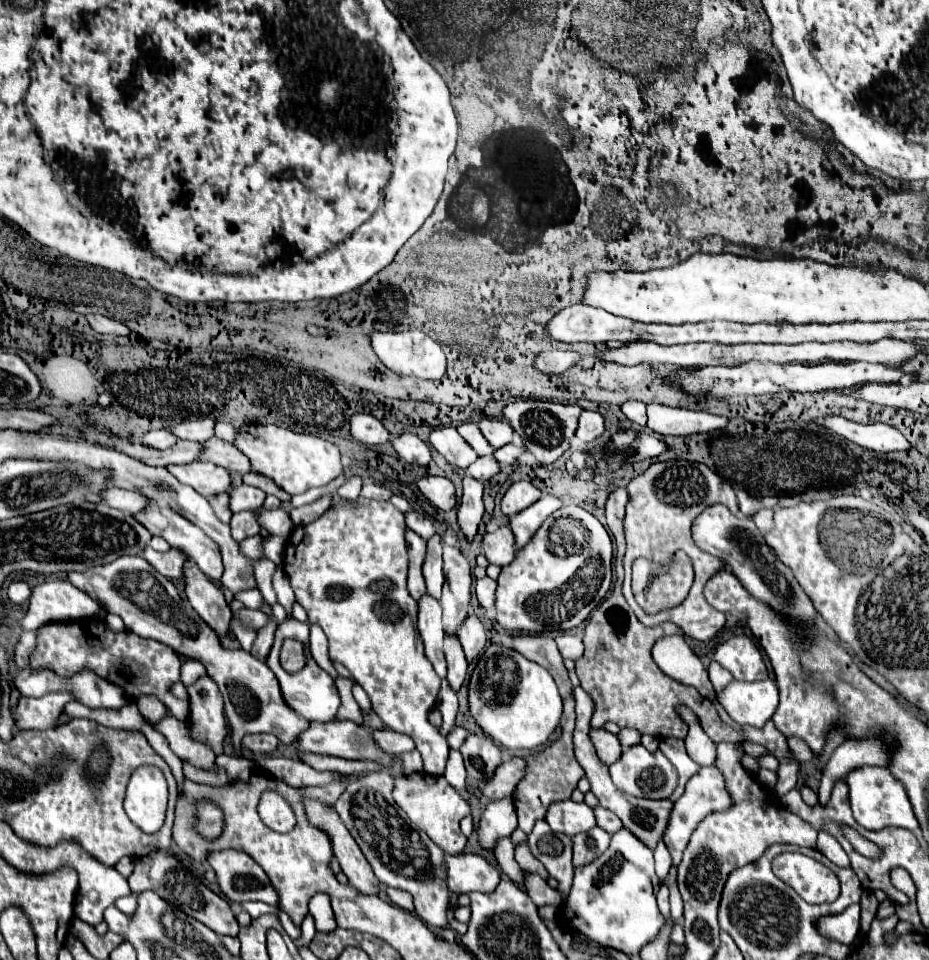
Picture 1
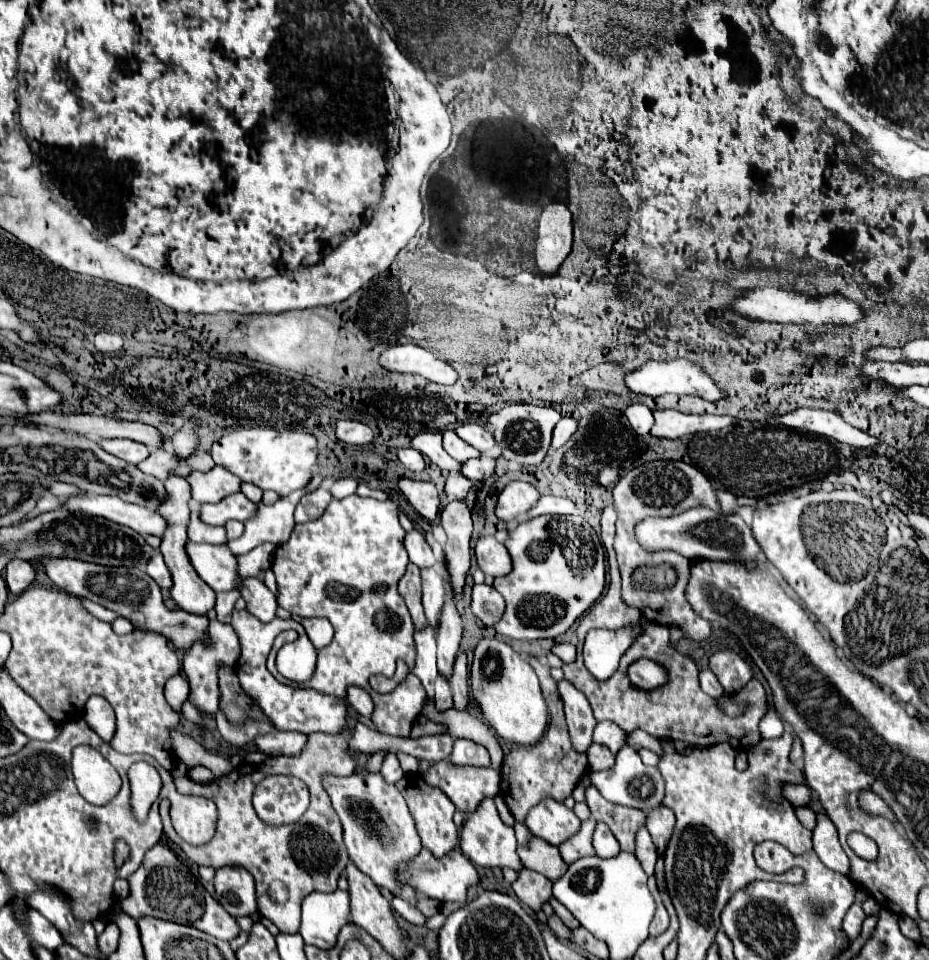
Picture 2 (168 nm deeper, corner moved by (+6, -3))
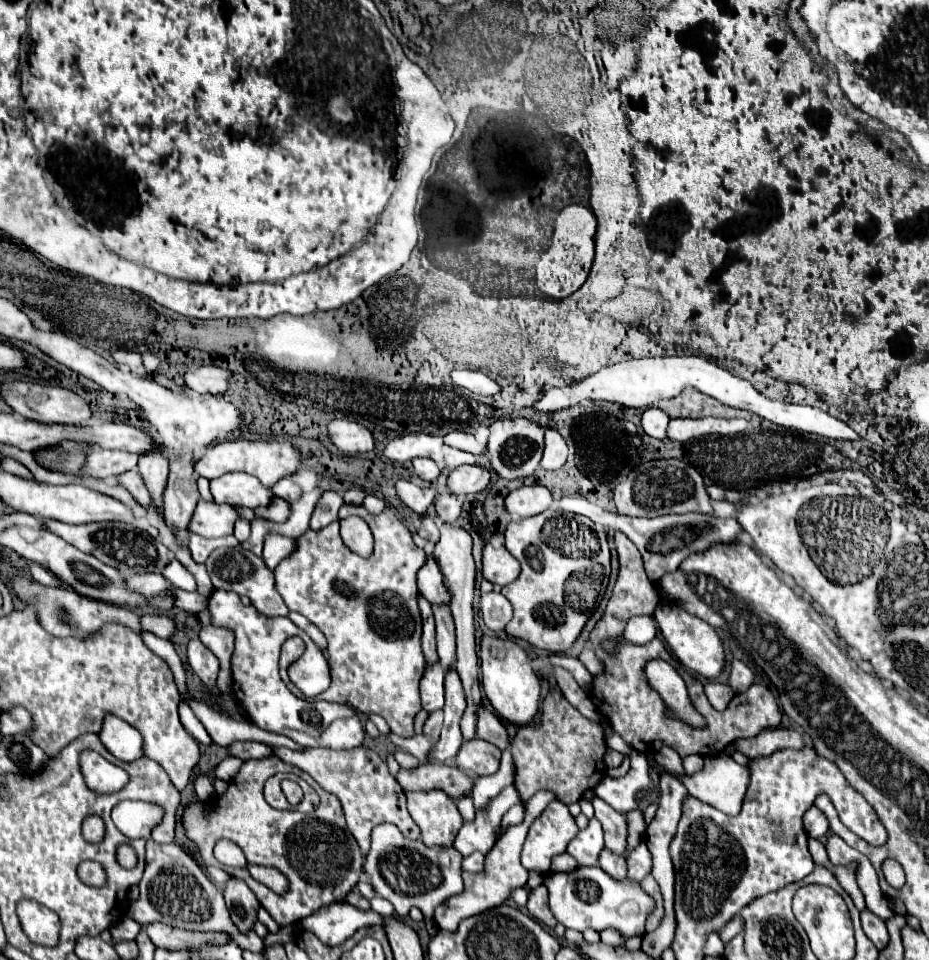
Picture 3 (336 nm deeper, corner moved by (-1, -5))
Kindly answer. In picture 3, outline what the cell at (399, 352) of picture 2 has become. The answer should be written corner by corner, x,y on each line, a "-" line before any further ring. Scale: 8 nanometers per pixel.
453,370
451,378
457,386
461,388
469,388
475,394
483,394
483,396
495,396
499,392
499,386
489,380
483,372
475,372
475,370

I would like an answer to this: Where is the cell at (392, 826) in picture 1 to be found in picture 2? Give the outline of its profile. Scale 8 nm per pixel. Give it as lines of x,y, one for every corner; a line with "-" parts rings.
360,764
346,778
324,774
322,786
328,792
336,814
342,820
344,842
354,866
366,876
370,876
376,886
388,888
392,894
404,898
414,906
418,894
412,892
412,888
400,888
394,880
396,866
400,862
412,860
412,856
416,856
416,852
420,852
422,848
414,818
400,790
396,790
396,786
386,784
380,772
366,772

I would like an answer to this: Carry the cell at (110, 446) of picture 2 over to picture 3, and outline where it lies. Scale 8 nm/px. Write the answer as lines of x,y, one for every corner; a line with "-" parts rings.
97,448
93,454
87,456
87,464
81,470
85,476
93,478
109,478
113,474
123,474
137,466
137,454
119,452
119,450
103,450

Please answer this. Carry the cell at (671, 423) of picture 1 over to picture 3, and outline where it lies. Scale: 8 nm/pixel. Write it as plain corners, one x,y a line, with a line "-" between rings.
673,418
667,426
667,438
687,442
691,438
707,434
735,434
747,428
747,420
741,418

